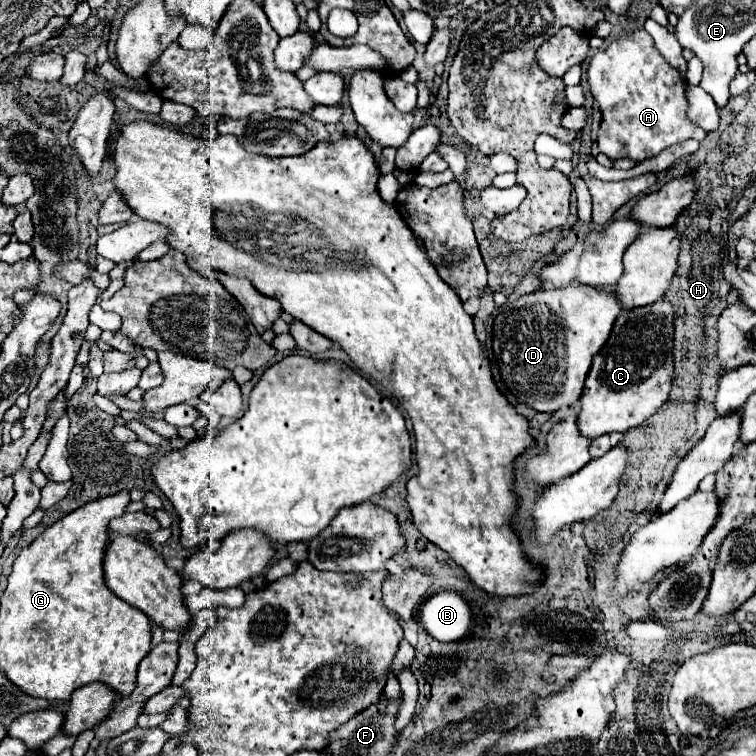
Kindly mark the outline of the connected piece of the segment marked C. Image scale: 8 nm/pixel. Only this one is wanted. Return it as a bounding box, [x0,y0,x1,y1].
[578,297,674,439]

